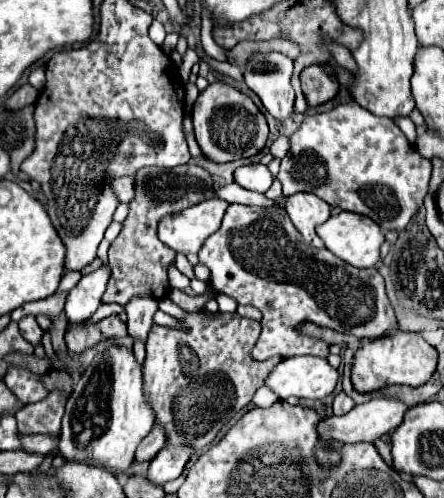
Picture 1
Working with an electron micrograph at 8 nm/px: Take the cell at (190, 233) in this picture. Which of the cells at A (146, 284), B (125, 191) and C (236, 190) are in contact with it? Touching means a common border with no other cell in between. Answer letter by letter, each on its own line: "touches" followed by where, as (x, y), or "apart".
A: touches (174, 213)
B: apart
C: touches (222, 199)

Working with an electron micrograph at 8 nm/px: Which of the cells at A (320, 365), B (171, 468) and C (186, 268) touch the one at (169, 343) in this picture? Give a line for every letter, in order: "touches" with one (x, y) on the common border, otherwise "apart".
A: touches (272, 371)
B: touches (182, 445)
C: apart

